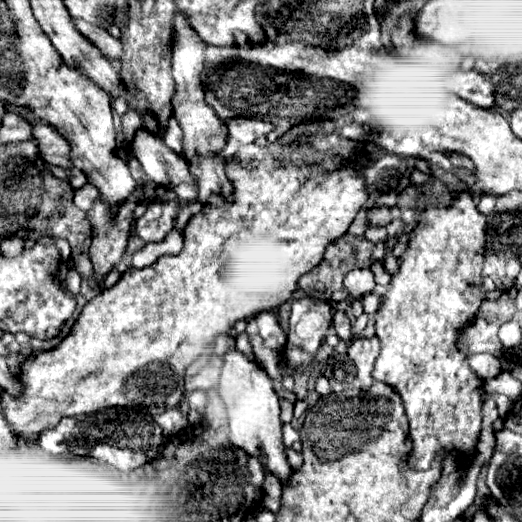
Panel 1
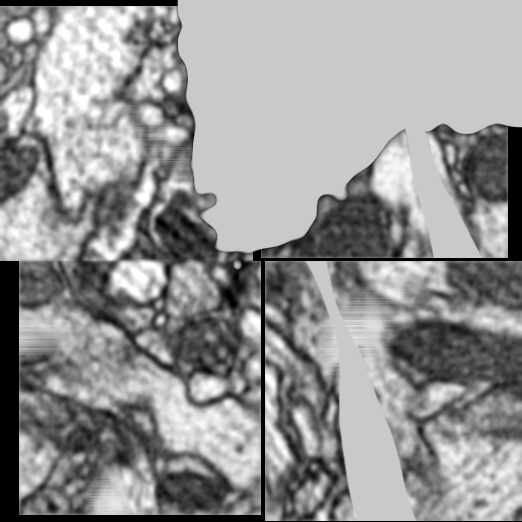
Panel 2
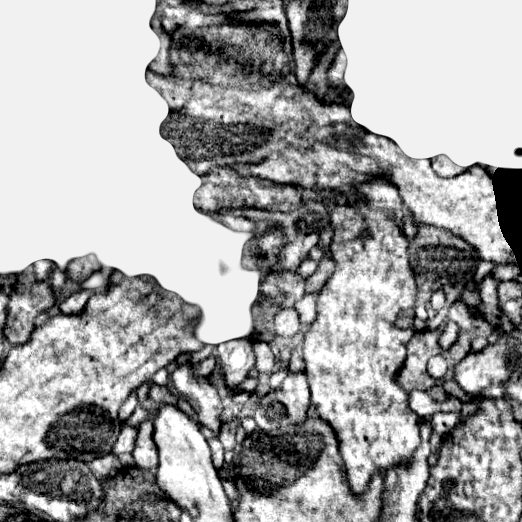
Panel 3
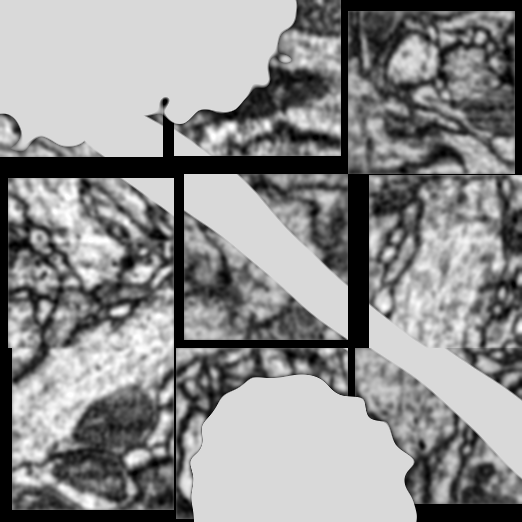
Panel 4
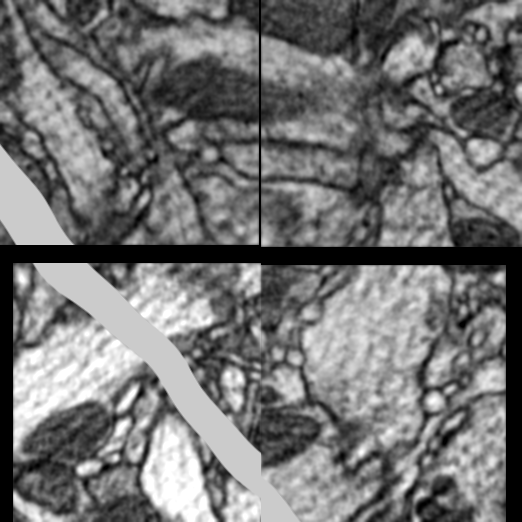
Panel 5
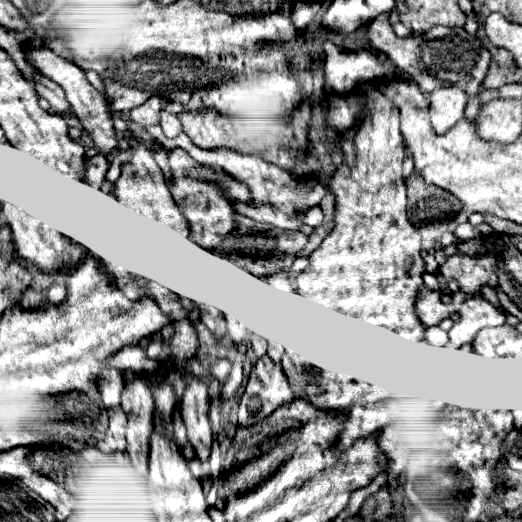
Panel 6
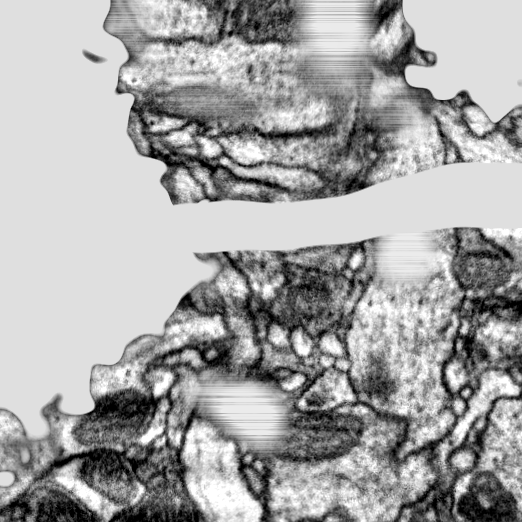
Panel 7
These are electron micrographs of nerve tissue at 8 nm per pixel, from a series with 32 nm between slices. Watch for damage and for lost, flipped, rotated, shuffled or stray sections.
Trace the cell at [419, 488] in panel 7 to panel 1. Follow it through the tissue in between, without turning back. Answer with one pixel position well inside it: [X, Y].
[355, 484]

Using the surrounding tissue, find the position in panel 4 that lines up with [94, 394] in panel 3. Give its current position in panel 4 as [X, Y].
[136, 377]

